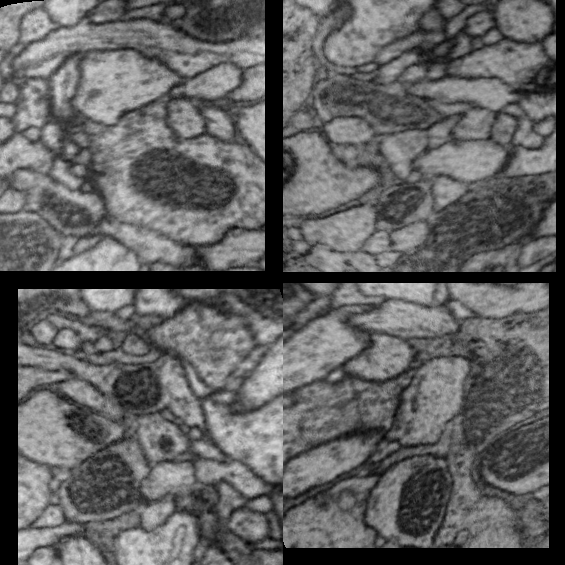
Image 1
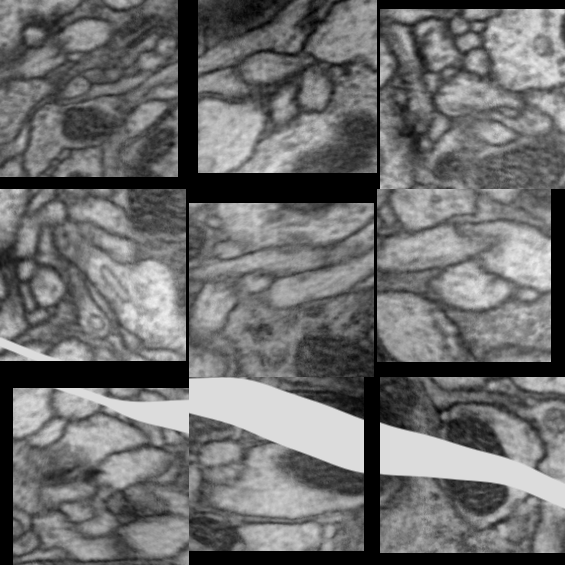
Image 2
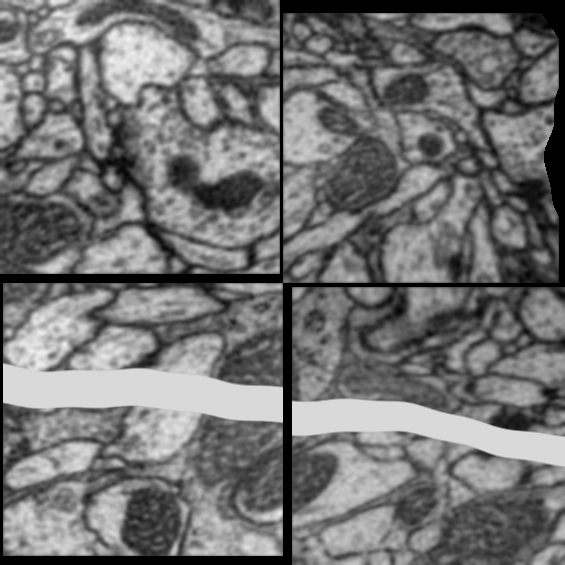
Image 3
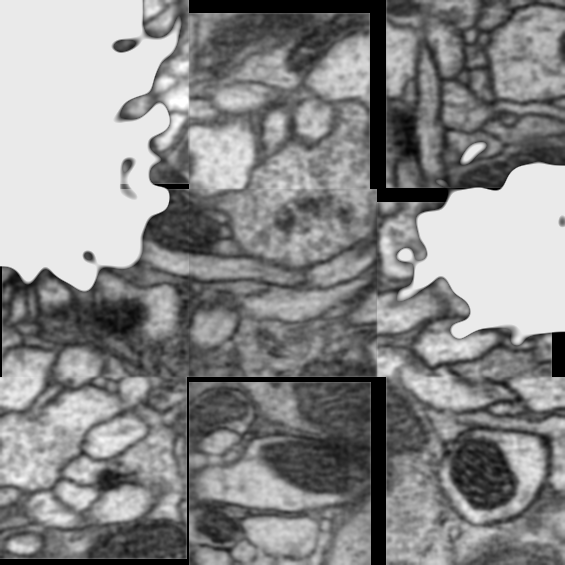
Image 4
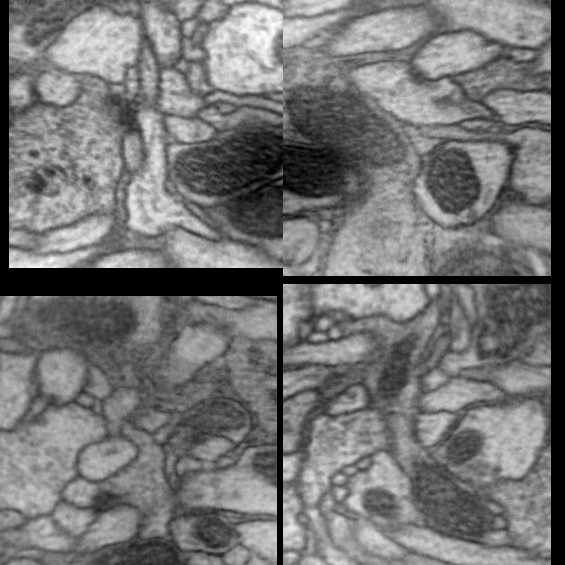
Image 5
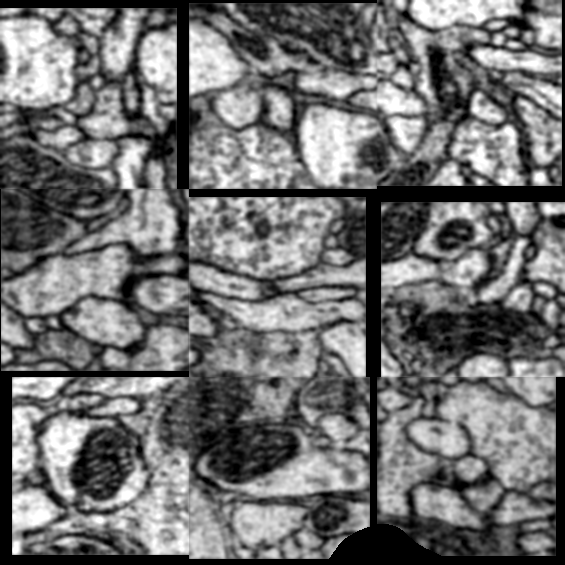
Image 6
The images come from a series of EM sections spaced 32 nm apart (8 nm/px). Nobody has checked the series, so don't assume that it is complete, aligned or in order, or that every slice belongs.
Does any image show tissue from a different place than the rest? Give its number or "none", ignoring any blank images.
none

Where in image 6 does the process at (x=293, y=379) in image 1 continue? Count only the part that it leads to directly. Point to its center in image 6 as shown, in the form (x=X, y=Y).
(x=52, y=285)

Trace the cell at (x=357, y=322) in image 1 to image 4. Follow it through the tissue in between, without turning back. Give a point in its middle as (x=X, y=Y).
(x=393, y=313)

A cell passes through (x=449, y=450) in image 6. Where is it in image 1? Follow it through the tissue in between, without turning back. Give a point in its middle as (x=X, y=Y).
(x=491, y=94)

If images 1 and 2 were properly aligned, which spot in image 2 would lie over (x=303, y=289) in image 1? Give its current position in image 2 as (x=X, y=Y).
(x=527, y=195)

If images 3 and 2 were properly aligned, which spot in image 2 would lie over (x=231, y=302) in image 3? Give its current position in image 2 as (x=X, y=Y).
(x=353, y=296)

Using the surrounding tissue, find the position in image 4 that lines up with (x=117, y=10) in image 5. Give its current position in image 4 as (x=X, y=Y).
(x=397, y=20)

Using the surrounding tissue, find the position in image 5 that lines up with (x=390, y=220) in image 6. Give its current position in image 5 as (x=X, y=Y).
(x=453, y=495)

